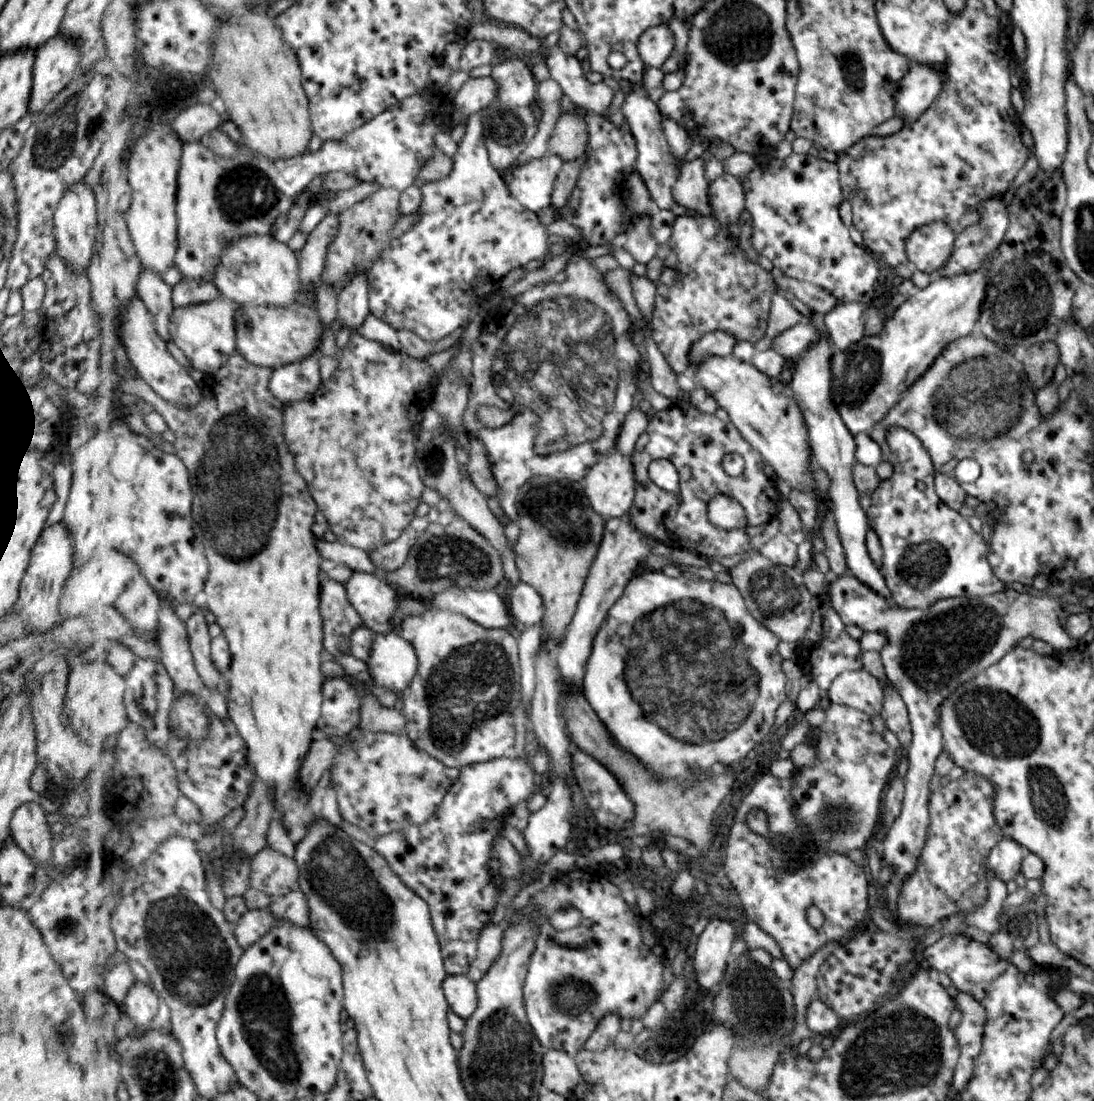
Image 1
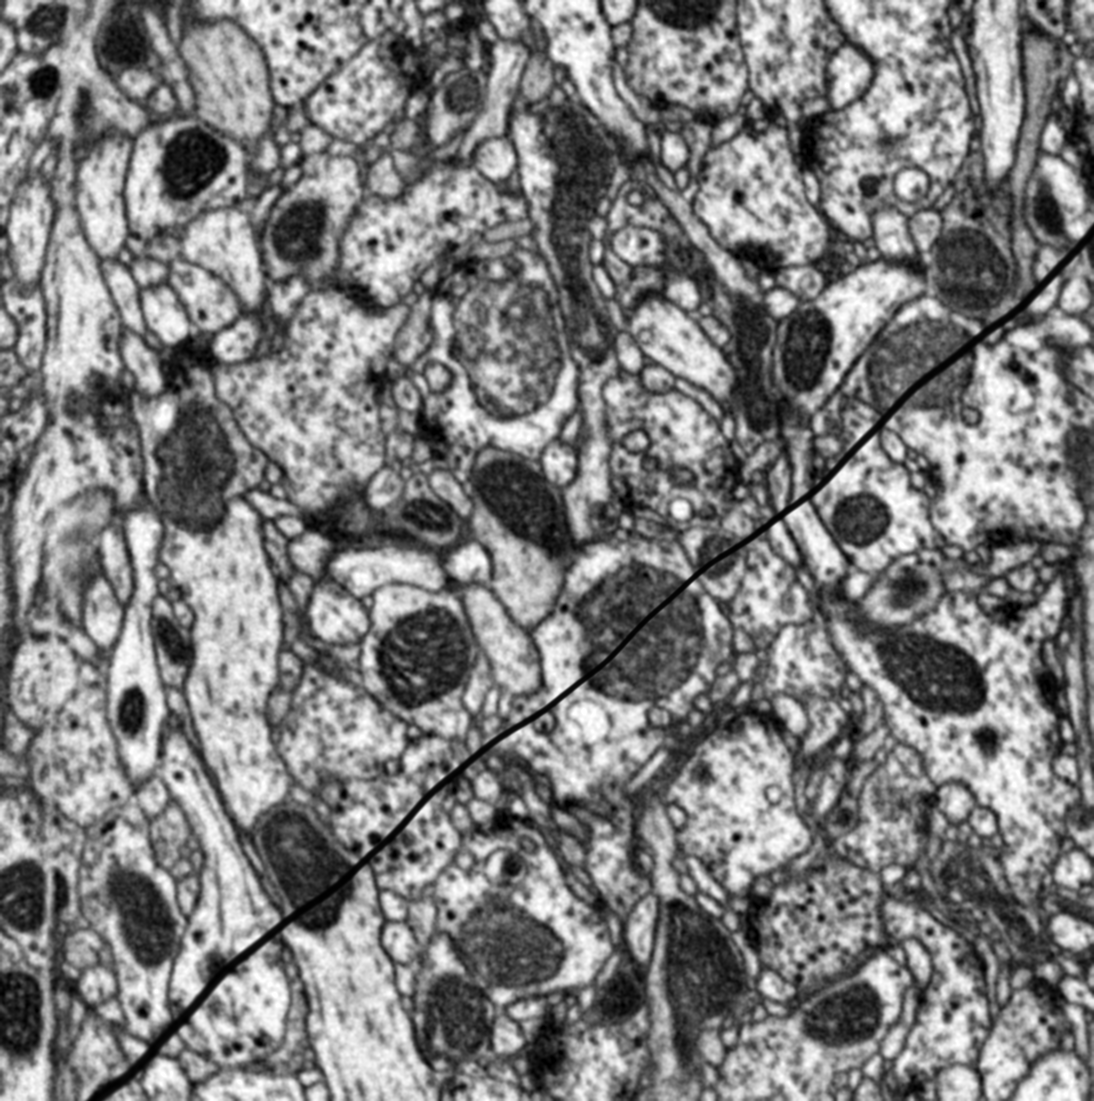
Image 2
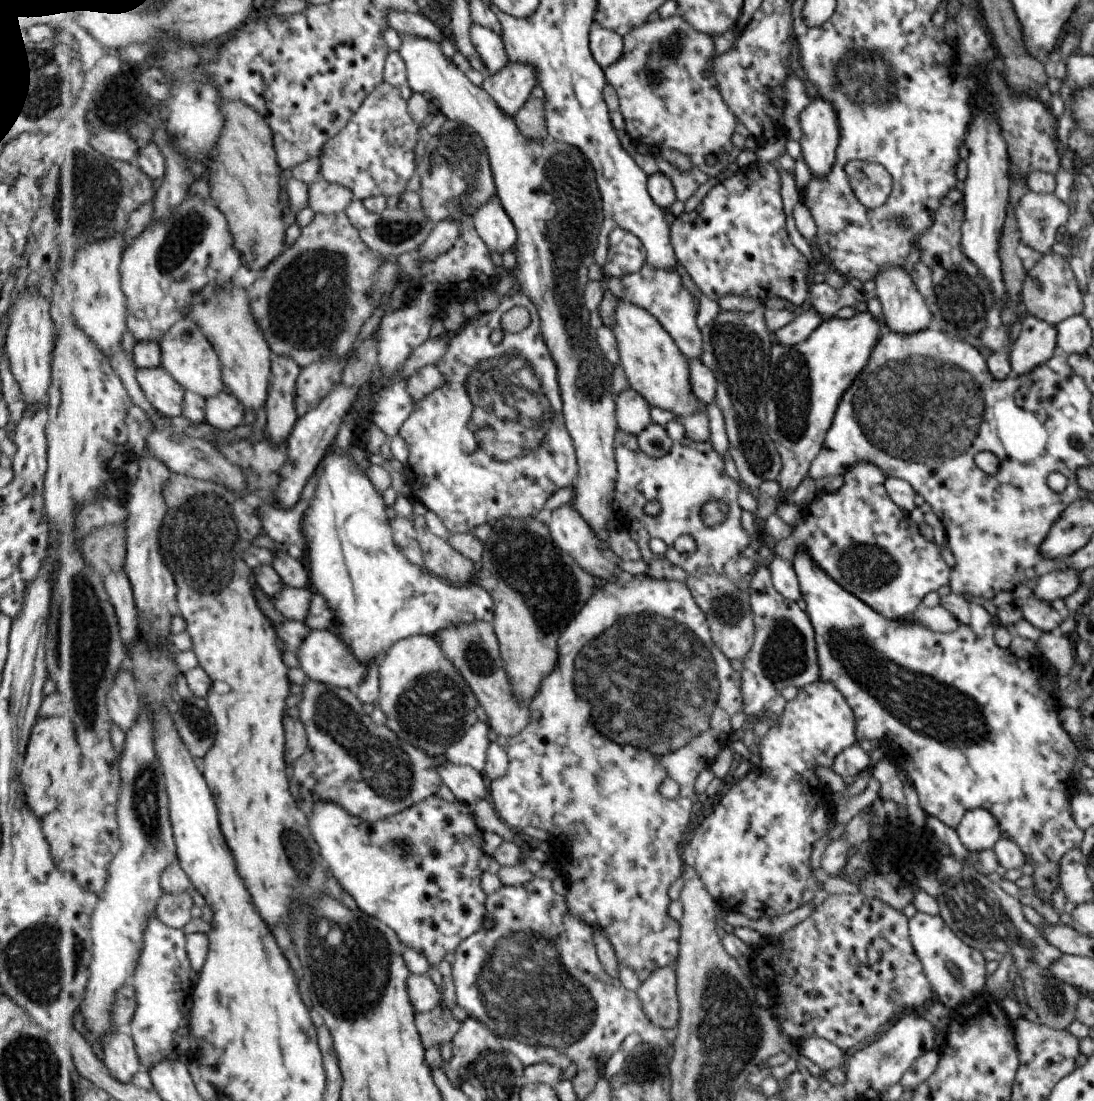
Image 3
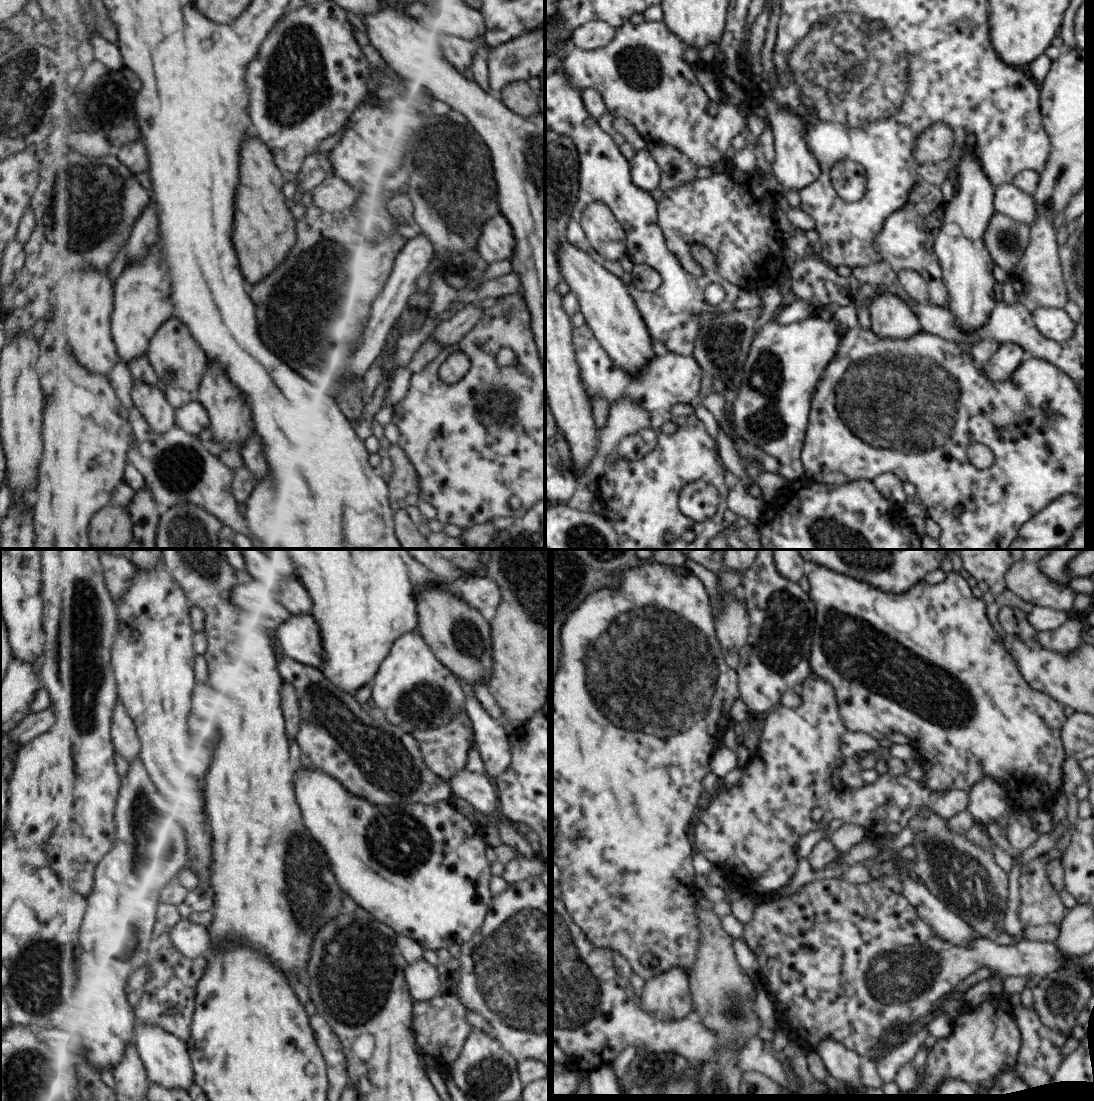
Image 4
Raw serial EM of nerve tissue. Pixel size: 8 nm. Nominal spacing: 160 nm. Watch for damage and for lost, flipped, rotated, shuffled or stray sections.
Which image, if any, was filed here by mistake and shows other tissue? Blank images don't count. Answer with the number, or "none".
none

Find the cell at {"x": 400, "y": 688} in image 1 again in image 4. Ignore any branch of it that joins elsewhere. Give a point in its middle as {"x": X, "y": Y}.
{"x": 301, "y": 638}

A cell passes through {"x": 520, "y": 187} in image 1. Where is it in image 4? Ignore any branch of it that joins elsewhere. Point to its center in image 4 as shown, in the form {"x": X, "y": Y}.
{"x": 497, "y": 244}

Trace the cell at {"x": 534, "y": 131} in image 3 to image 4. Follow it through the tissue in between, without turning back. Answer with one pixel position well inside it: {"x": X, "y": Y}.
{"x": 522, "y": 99}

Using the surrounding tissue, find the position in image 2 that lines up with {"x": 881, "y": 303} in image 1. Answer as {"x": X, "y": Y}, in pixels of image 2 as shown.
{"x": 840, "y": 271}

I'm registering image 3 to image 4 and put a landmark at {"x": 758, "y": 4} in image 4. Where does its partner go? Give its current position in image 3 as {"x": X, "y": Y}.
{"x": 766, "y": 11}

